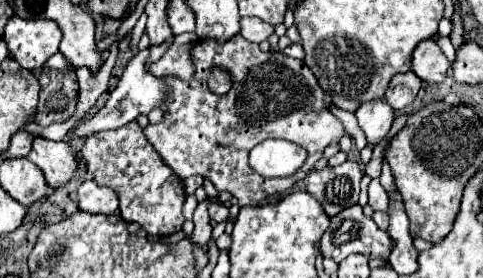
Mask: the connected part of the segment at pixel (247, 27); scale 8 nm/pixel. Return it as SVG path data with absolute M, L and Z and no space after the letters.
M244 17L244 19L240 21L240 33L242 33L242 37L248 39L248 41L262 43L262 41L266 41L266 39L274 33L274 27L268 25L268 23L262 23L260 19Z

